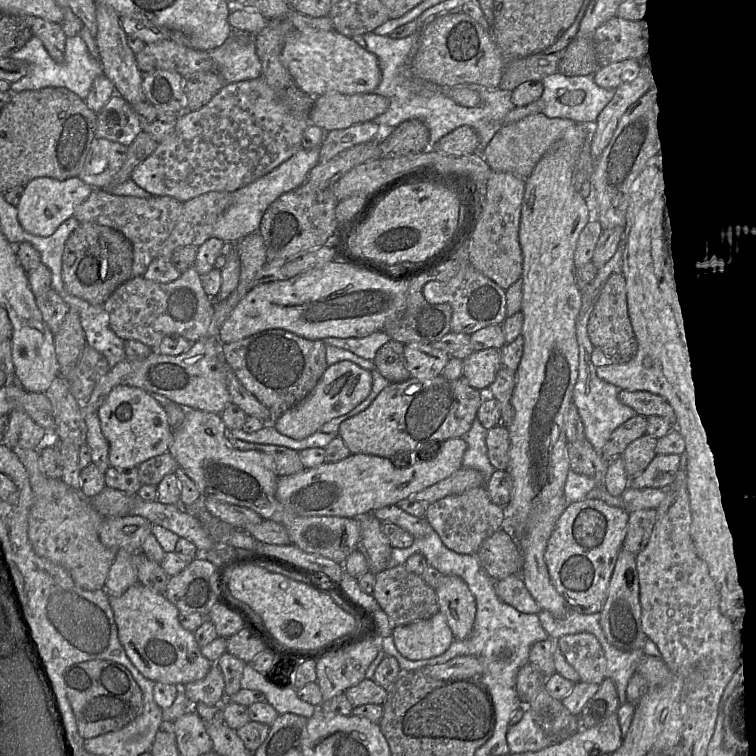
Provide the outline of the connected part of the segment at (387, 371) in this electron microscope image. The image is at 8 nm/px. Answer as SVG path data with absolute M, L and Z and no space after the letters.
M390 340L384 344L373 359L374 367L389 382L402 382L409 379L405 357L404 344Z

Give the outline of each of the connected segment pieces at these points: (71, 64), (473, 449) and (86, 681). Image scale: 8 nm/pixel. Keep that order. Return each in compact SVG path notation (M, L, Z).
M80 35L67 37L64 61L57 63L50 57L42 41L33 36L20 50L10 56L14 60L26 61L29 65L28 74L16 82L10 83L10 88L22 92L39 90L45 87L64 87L84 100L89 94L96 77L103 74L103 72L100 59L91 56L82 38Z
M475 418L470 430L461 436L467 443L462 466L479 471L485 478L485 487L487 480L496 470L488 457L486 444L487 433L488 430L482 426L477 418Z
M90 660L70 667L64 674L65 694L74 714L79 735L94 738L121 730L143 710L143 693L131 672L110 660Z

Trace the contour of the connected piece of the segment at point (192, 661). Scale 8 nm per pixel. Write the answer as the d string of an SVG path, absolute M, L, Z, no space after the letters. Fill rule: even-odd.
M136 583L122 595L110 597L118 638L128 658L148 679L182 685L203 679L209 672L212 662L201 653L194 634L184 629L179 620L179 610L150 588Z

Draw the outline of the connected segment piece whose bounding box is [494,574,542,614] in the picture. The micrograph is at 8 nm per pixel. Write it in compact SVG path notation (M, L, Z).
M520 574L494 581L495 591L503 602L527 614L538 614L542 611Z

